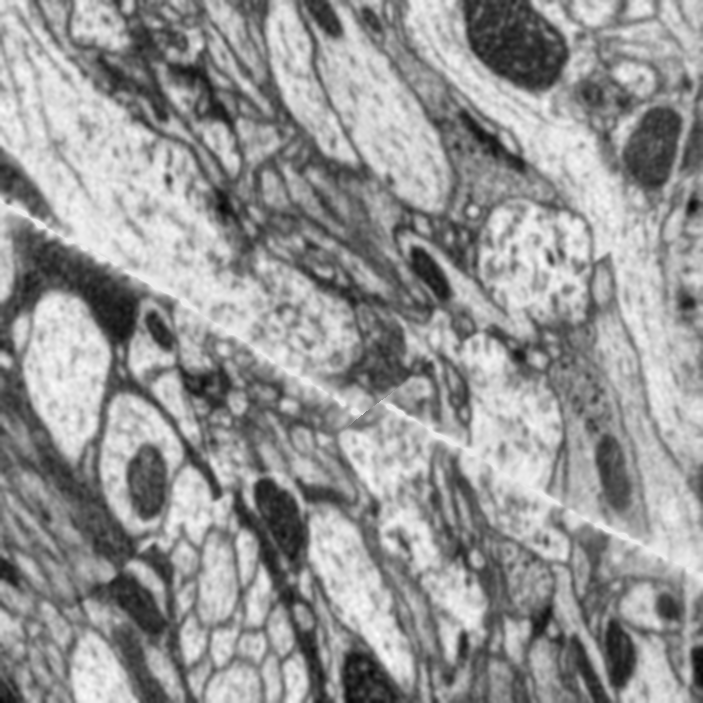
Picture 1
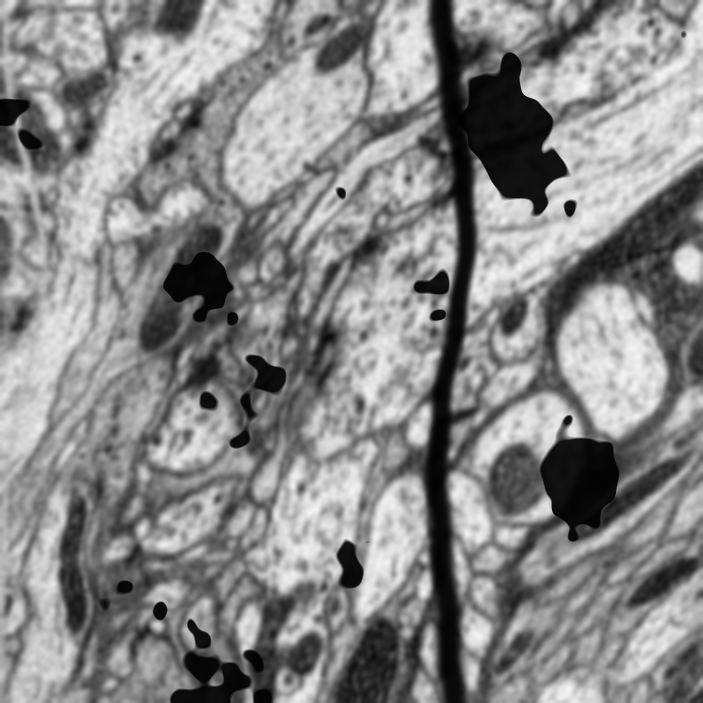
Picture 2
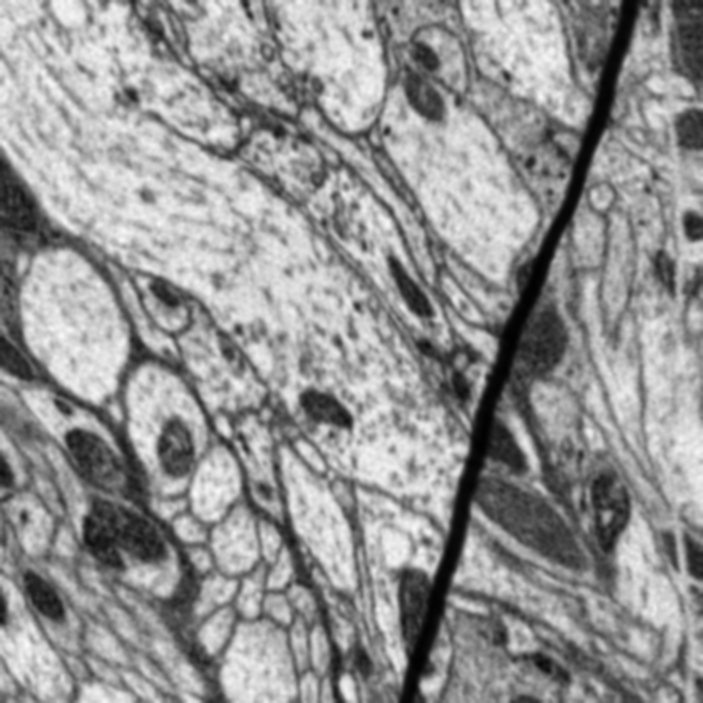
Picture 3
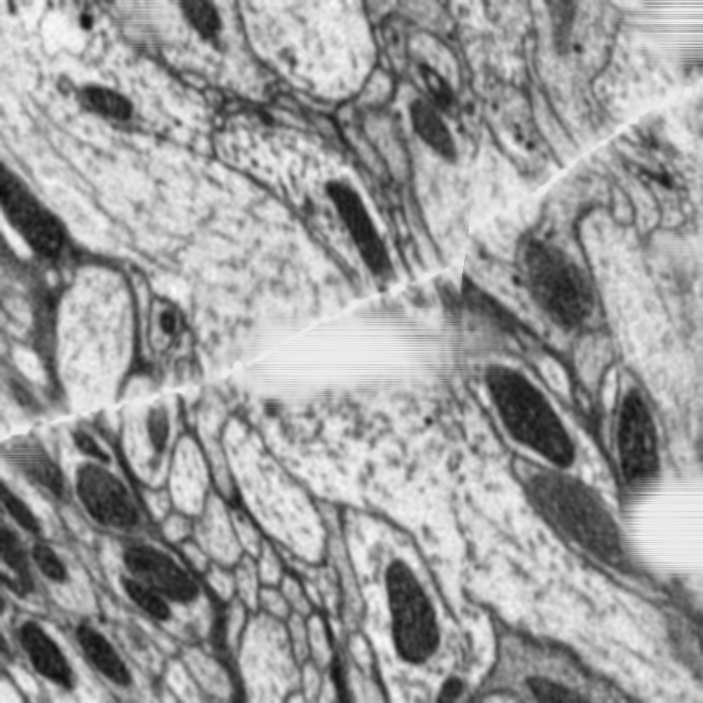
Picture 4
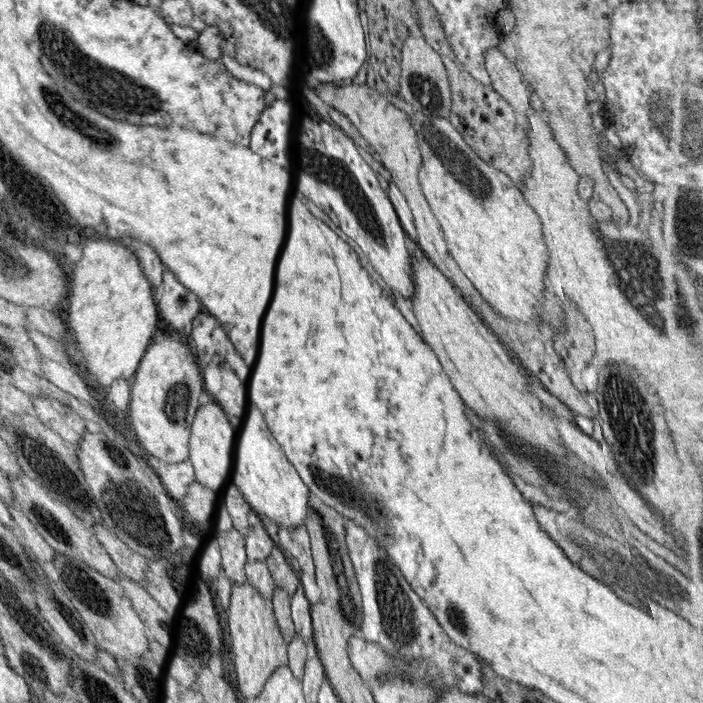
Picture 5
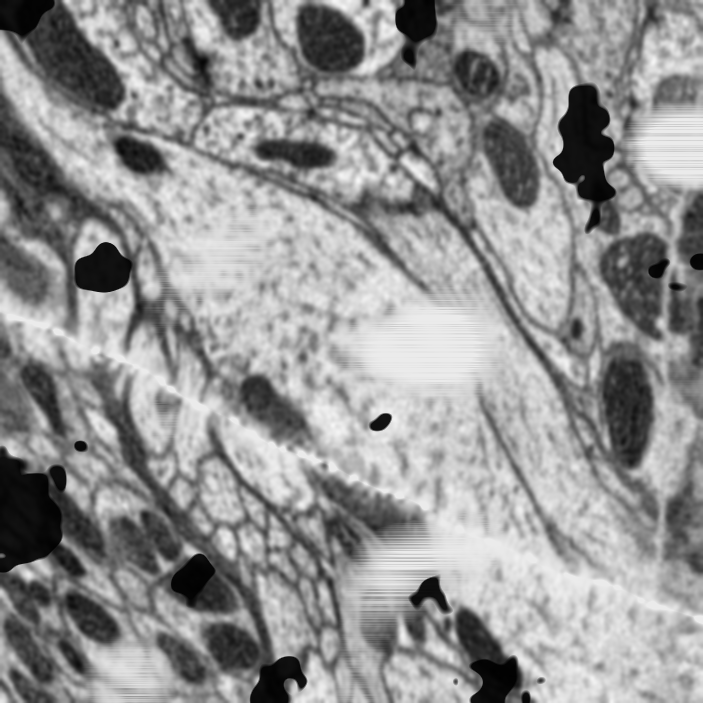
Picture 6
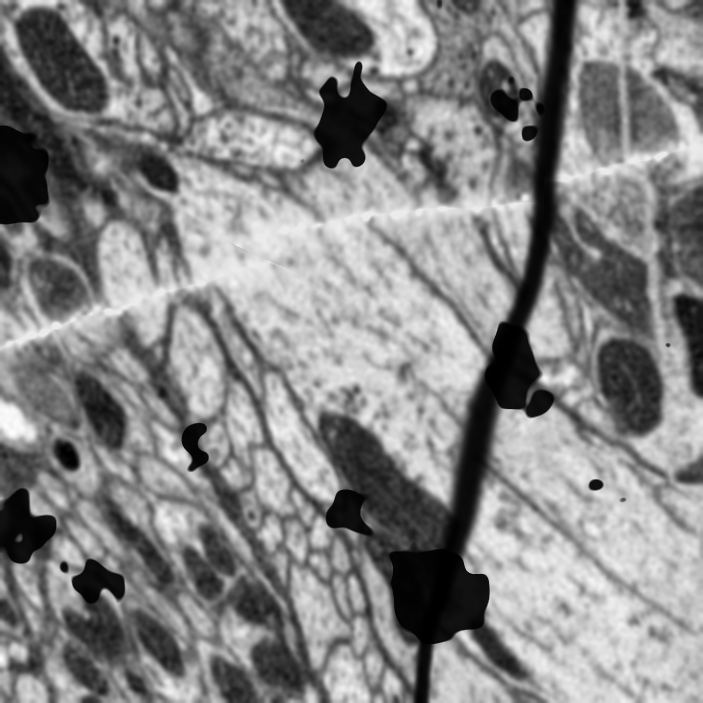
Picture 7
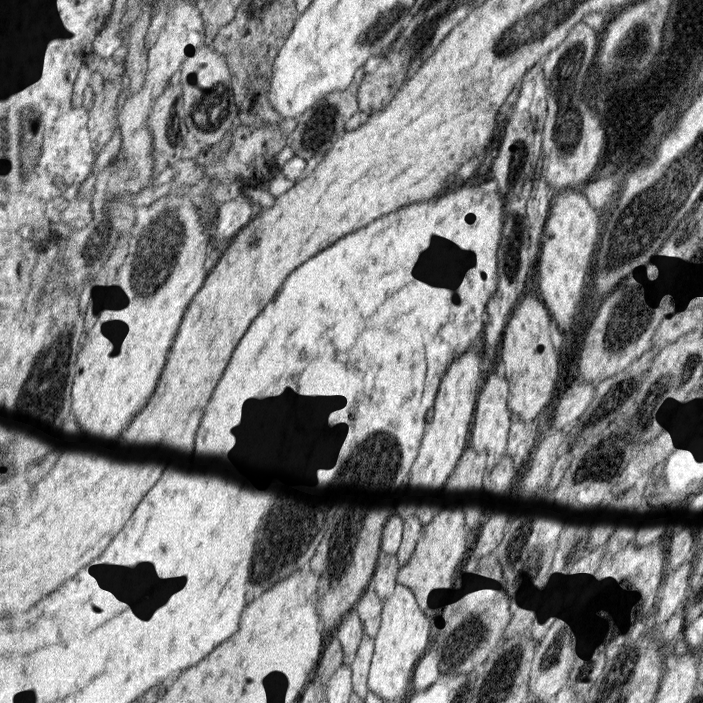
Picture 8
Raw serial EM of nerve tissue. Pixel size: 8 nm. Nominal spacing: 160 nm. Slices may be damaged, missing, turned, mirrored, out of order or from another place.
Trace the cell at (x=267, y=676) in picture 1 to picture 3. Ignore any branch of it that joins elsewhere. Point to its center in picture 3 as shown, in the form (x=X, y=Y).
(x=299, y=636)

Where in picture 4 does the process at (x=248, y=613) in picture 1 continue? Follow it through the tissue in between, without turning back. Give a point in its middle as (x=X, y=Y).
(x=271, y=566)

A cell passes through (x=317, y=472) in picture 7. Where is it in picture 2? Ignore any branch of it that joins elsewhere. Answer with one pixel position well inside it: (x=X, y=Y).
(x=398, y=527)

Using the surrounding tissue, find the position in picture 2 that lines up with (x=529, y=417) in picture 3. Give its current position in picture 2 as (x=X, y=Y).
(x=157, y=398)

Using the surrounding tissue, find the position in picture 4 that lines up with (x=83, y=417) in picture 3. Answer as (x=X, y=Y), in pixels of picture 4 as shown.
(x=82, y=441)

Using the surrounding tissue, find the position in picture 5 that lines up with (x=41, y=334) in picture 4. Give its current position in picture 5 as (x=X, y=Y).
(x=42, y=320)

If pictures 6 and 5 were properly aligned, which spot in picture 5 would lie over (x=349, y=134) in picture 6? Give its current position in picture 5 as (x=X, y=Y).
(x=339, y=144)

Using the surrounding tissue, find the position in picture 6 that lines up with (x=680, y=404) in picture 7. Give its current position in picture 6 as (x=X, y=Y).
(x=678, y=415)

